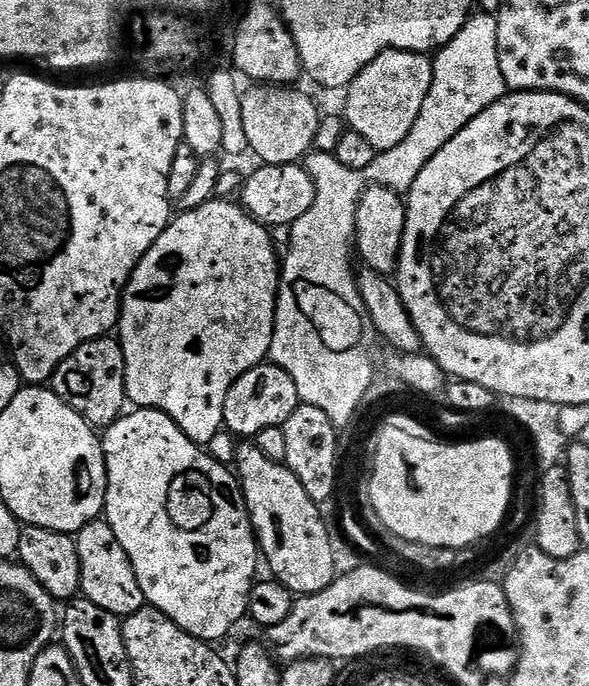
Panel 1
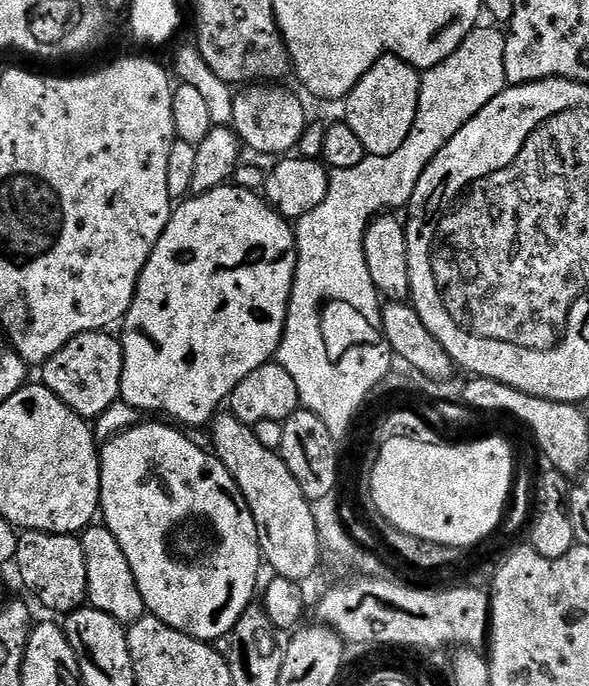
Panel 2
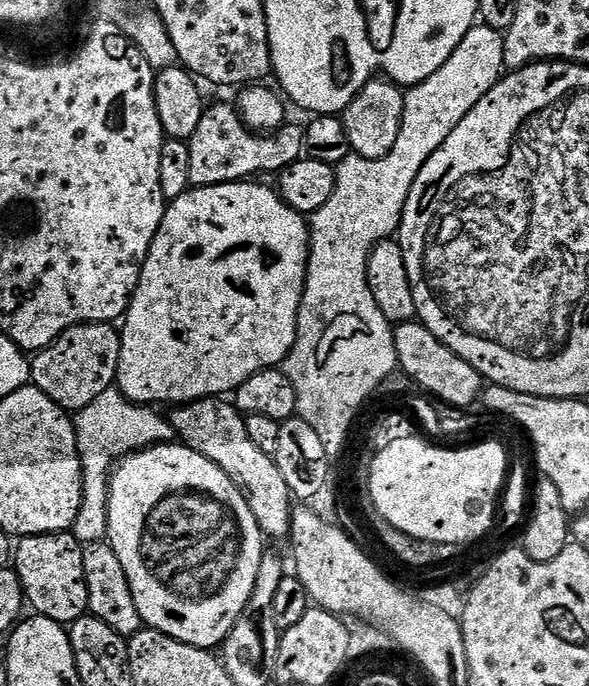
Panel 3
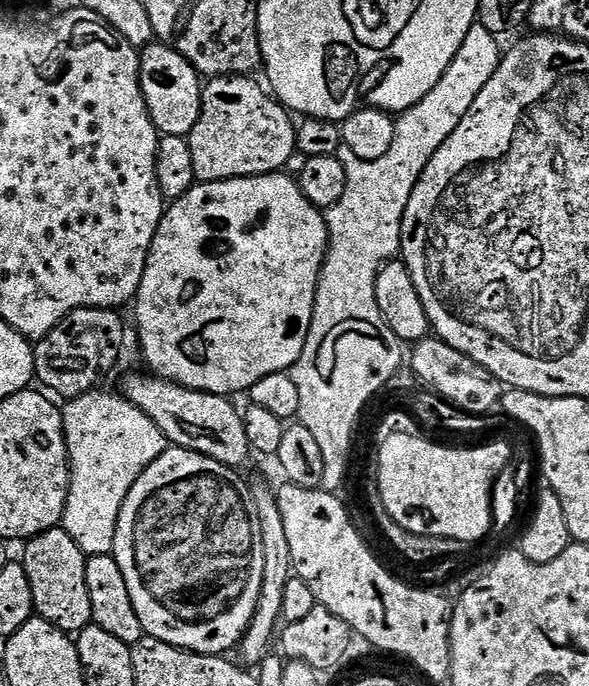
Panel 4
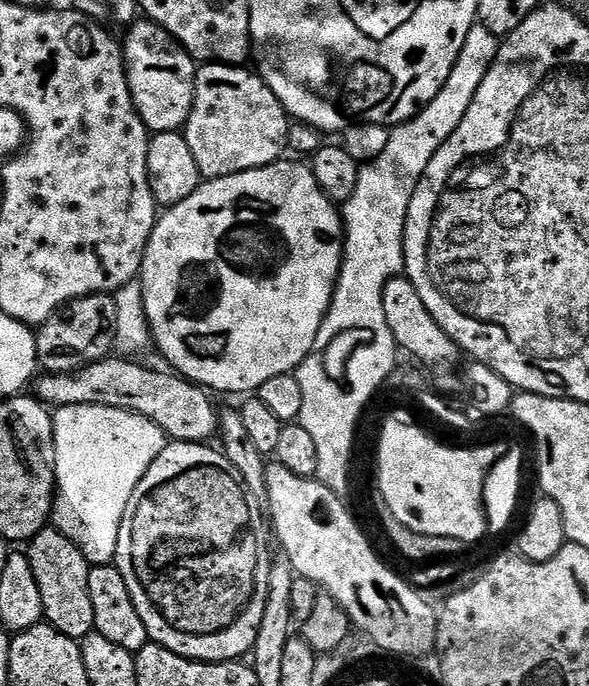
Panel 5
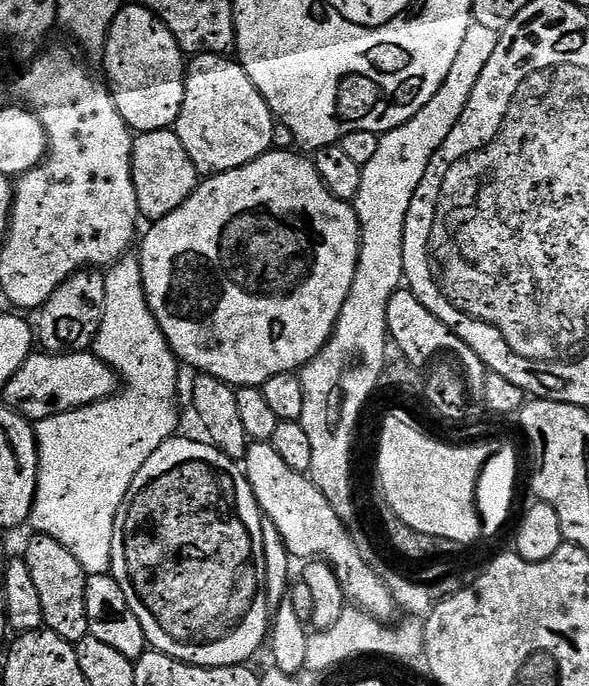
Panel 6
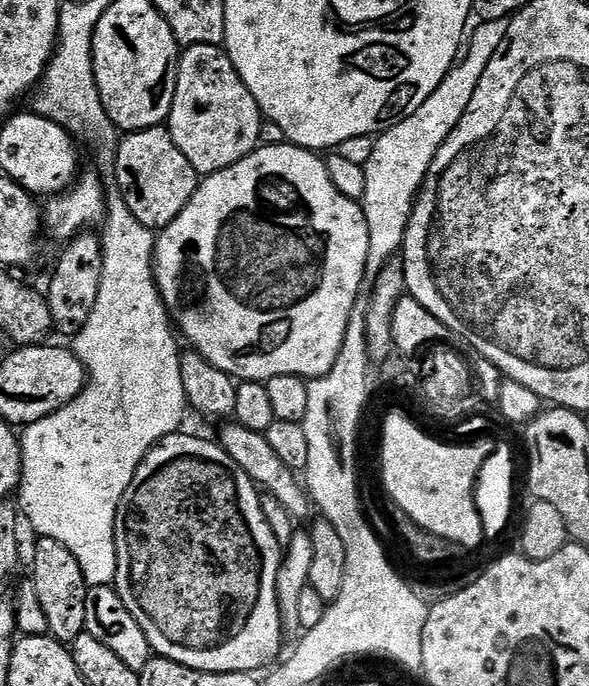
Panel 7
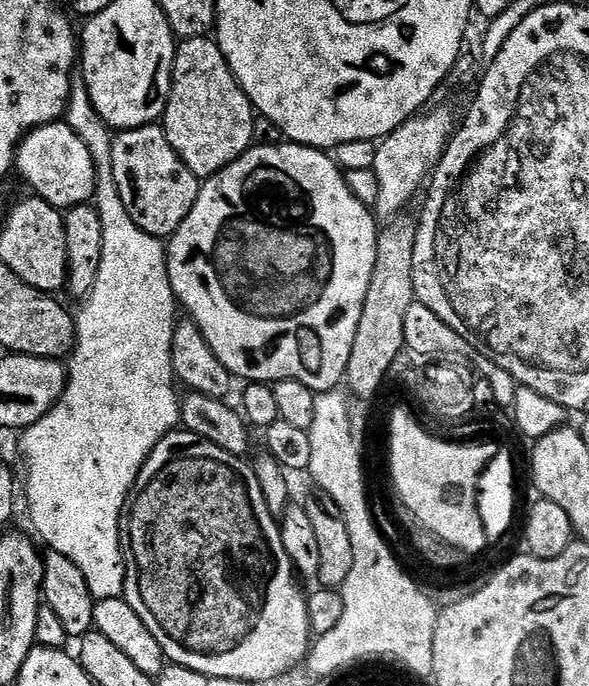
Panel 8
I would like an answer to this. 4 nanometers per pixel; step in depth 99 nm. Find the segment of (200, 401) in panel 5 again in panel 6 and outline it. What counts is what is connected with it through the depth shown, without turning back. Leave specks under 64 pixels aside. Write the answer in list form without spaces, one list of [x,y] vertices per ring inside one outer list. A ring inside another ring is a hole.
[[[40,350],[28,356],[14,378],[10,378],[10,382],[2,389],[2,400],[29,420],[39,422],[75,408],[97,404],[107,396],[115,396],[121,384],[116,371],[95,351],[53,354]]]

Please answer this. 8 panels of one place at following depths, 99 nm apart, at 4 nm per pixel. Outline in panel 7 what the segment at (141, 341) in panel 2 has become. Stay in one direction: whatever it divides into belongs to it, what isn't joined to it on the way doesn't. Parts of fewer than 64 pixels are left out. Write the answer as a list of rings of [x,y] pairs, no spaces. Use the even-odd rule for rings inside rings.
[[[279,144],[278,146],[263,145],[251,152],[246,158],[234,162],[213,176],[203,177],[194,198],[157,235],[156,238],[156,285],[160,288],[160,296],[164,299],[175,327],[189,340],[191,347],[200,352],[218,370],[237,381],[258,380],[267,382],[270,378],[278,378],[278,374],[294,374],[305,378],[324,376],[338,362],[338,356],[344,345],[348,323],[352,311],[358,306],[356,300],[360,296],[360,287],[366,281],[368,270],[368,255],[370,254],[370,234],[368,222],[364,217],[364,209],[359,203],[346,198],[334,186],[328,173],[327,163],[317,153],[308,148],[299,148],[297,144]]]

